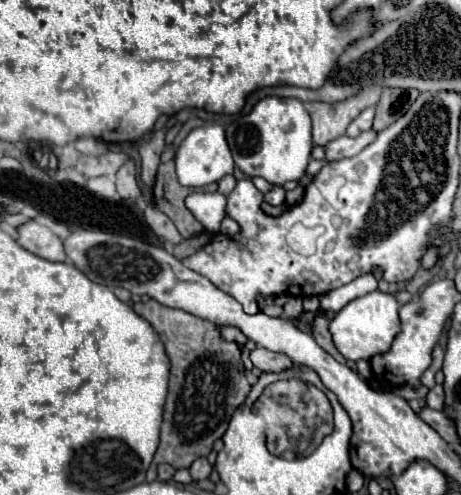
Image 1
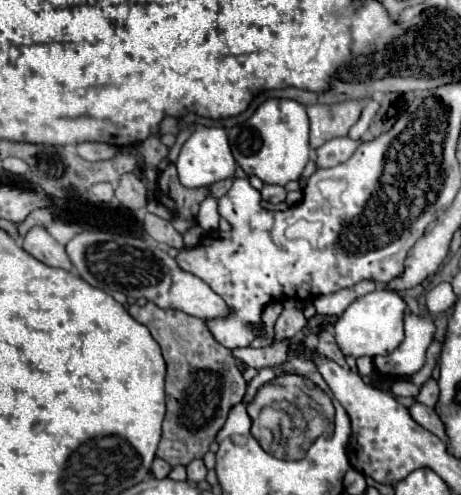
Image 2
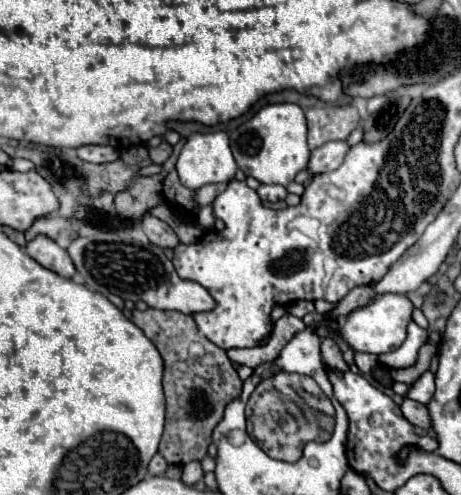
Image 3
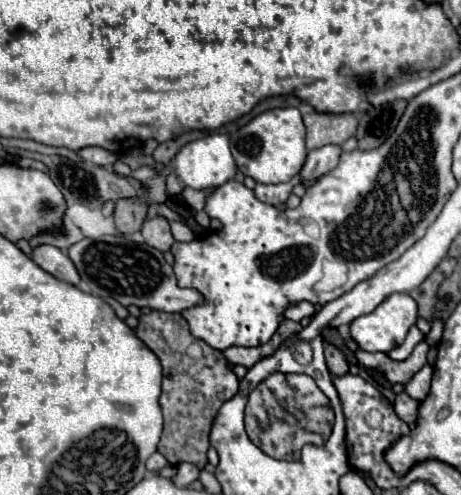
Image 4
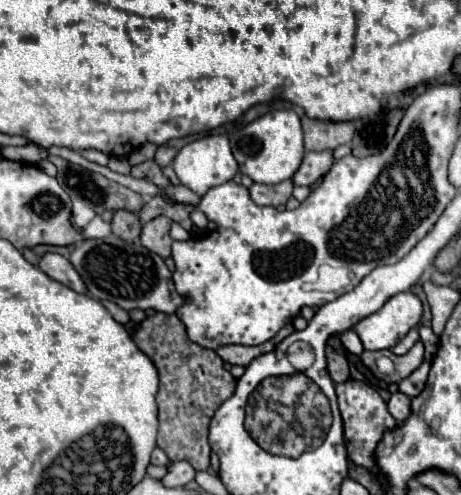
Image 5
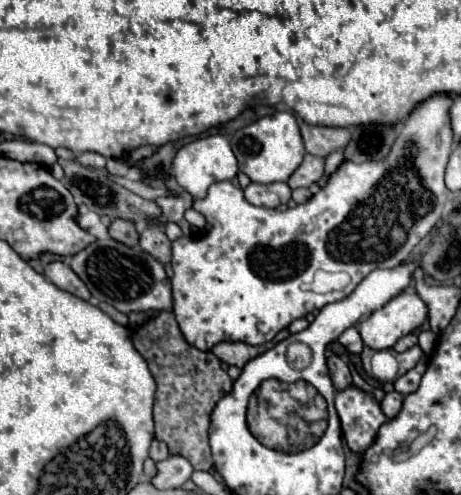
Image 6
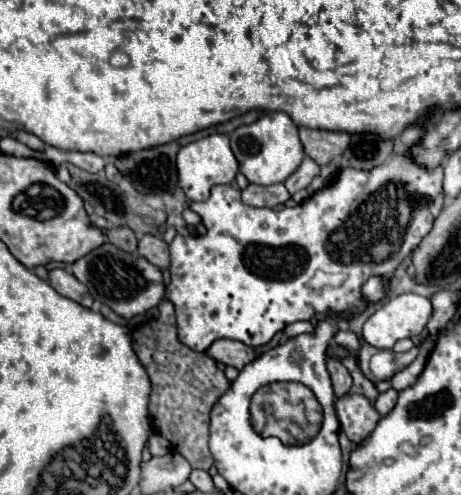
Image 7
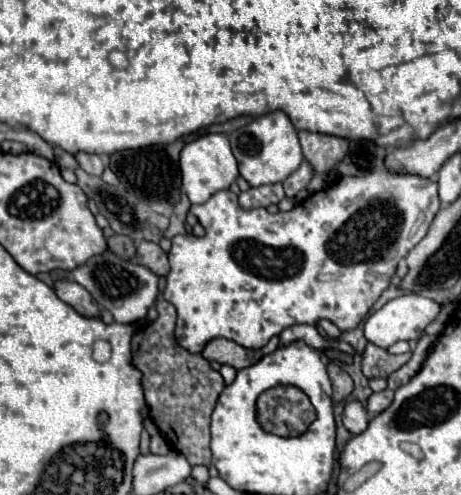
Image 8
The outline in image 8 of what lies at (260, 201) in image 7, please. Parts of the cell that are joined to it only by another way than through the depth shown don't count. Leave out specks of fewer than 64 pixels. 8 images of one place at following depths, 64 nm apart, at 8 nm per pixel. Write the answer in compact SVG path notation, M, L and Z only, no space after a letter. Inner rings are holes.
M268 184L268 186L258 186L250 188L248 192L242 192L238 198L240 208L244 210L254 210L254 208L268 208L270 204L278 204L284 198L282 184Z

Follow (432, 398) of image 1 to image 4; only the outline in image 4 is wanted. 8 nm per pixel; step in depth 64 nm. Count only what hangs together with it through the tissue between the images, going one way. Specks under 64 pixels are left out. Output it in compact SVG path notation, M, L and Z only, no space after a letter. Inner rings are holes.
M426 364L420 372L416 372L416 376L412 376L412 380L408 380L408 384L404 384L404 392L414 400L424 400L424 396L430 390L430 378L432 378L432 366Z

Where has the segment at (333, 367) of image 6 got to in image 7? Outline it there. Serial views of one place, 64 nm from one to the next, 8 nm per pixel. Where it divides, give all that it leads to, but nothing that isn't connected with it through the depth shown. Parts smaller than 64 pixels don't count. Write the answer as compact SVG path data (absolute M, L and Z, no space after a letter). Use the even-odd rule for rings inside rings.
M334 358L328 360L328 372L330 372L330 378L332 378L332 384L334 384L334 394L338 398L346 396L350 386L352 386L352 378L348 374L348 370Z

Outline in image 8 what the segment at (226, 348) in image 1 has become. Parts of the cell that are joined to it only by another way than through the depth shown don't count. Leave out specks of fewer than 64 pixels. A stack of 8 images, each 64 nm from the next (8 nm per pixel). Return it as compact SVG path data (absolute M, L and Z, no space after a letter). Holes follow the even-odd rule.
M158 300L158 318L148 326L140 328L132 338L132 366L142 372L142 388L146 406L154 424L160 428L164 438L182 452L192 466L210 466L210 414L216 406L224 380L220 372L210 368L210 362L200 354L190 354L174 340L176 308Z

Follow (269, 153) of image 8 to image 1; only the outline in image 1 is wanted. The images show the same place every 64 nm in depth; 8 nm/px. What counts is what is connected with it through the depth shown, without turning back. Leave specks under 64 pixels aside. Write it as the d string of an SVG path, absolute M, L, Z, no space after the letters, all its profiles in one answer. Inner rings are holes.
M276 96L260 100L248 116L230 124L226 128L226 140L236 166L250 178L262 176L272 186L284 184L288 180L300 180L306 172L314 146L310 134L310 116L304 104L296 98Z

